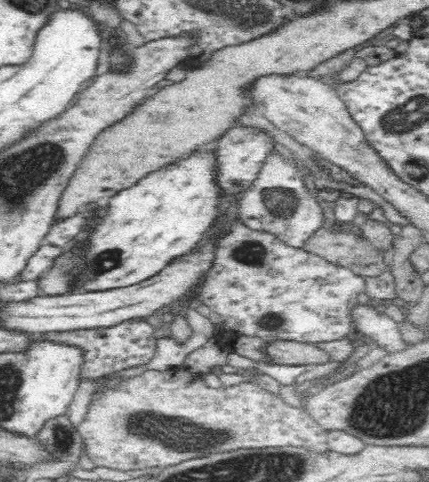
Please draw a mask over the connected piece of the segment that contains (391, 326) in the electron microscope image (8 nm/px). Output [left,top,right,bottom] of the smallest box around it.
[352,304,407,354]

